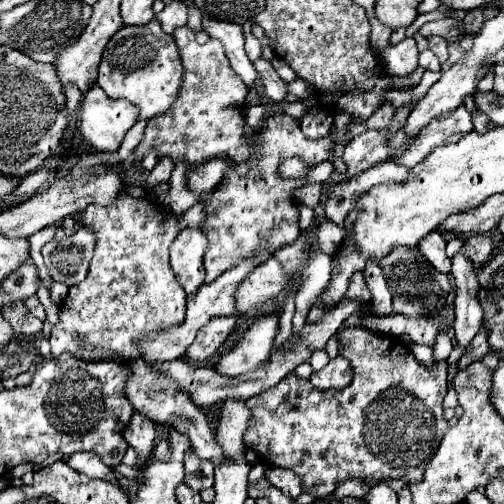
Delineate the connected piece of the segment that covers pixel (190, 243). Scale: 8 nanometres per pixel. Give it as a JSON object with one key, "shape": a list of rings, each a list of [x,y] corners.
{"shape":[[[184,228],[170,246],[170,266],[188,298],[196,296],[204,284],[202,256],[206,246],[208,238],[200,232],[200,228]]]}

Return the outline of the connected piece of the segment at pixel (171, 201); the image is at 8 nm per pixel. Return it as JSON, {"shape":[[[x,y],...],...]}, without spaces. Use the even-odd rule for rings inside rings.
{"shape":[[[178,162],[176,168],[174,168],[174,172],[172,172],[172,176],[170,176],[170,182],[168,182],[170,184],[170,190],[166,194],[166,204],[164,206],[172,214],[176,214],[176,216],[184,214],[190,206],[194,206],[196,202],[204,200],[192,196],[186,190],[186,186],[184,186],[184,182],[186,182],[186,170],[188,170],[188,166],[184,162]]]}

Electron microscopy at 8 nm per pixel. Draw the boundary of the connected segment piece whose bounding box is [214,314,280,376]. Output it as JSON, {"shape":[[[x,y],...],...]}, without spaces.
{"shape":[[[276,314],[260,316],[242,332],[238,344],[220,356],[220,360],[214,364],[216,372],[224,376],[240,376],[256,366],[262,366],[270,356],[278,328],[280,322]]]}

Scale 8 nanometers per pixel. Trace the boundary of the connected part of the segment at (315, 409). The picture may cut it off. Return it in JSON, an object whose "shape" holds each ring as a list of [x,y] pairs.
{"shape":[[[340,328],[338,354],[346,358],[354,370],[354,380],[342,390],[316,390],[310,380],[298,378],[294,372],[284,376],[274,388],[252,396],[246,406],[252,412],[248,430],[244,434],[246,448],[260,454],[266,466],[280,466],[294,470],[302,480],[302,490],[322,498],[334,492],[334,486],[352,476],[366,476],[374,480],[396,478],[406,484],[420,482],[424,468],[434,456],[448,422],[442,418],[442,400],[448,392],[448,366],[436,362],[432,368],[420,364],[410,346],[402,338],[374,334],[366,328]]]}

